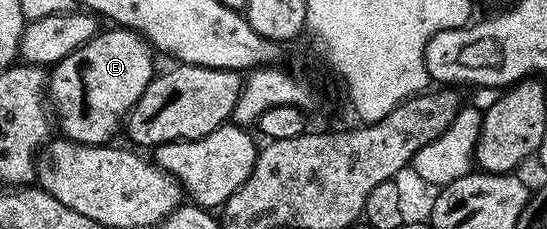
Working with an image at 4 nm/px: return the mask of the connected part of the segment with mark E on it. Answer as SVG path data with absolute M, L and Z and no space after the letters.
M123 26L112 28L97 33L78 50L53 65L49 73L49 99L59 118L59 129L61 126L61 133L77 144L102 146L109 143L109 139L117 132L119 126L121 129L125 118L141 98L156 72L148 42L132 29Z

